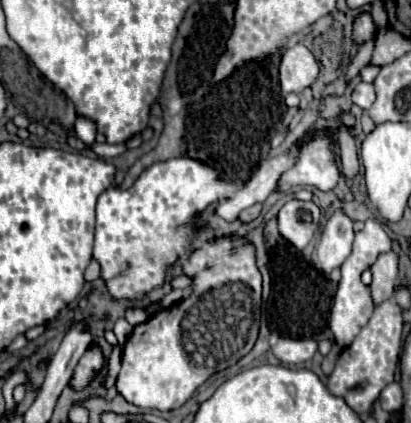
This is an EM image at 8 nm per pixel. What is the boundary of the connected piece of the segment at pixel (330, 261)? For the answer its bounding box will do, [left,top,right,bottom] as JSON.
[317,208,353,275]

